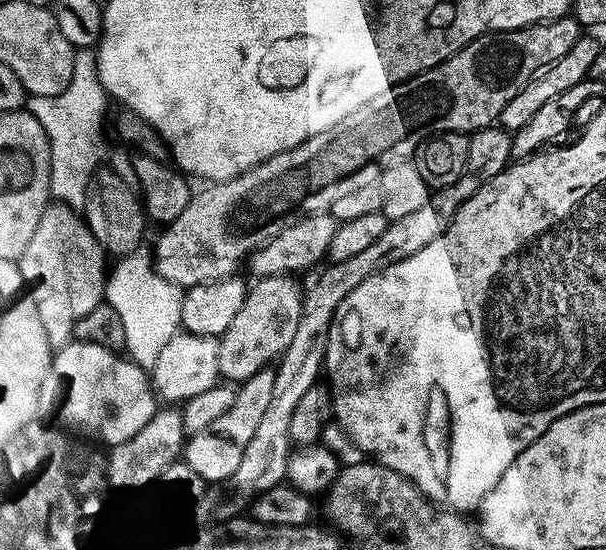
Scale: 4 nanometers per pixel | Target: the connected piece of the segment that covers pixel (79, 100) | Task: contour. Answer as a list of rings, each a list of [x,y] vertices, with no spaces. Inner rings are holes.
[[[90,48],[76,50],[74,77],[65,90],[59,94],[28,98],[27,110],[40,121],[50,141],[51,196],[72,209],[86,206],[87,190],[99,167],[99,133],[107,103],[109,96],[97,73],[95,51]]]

